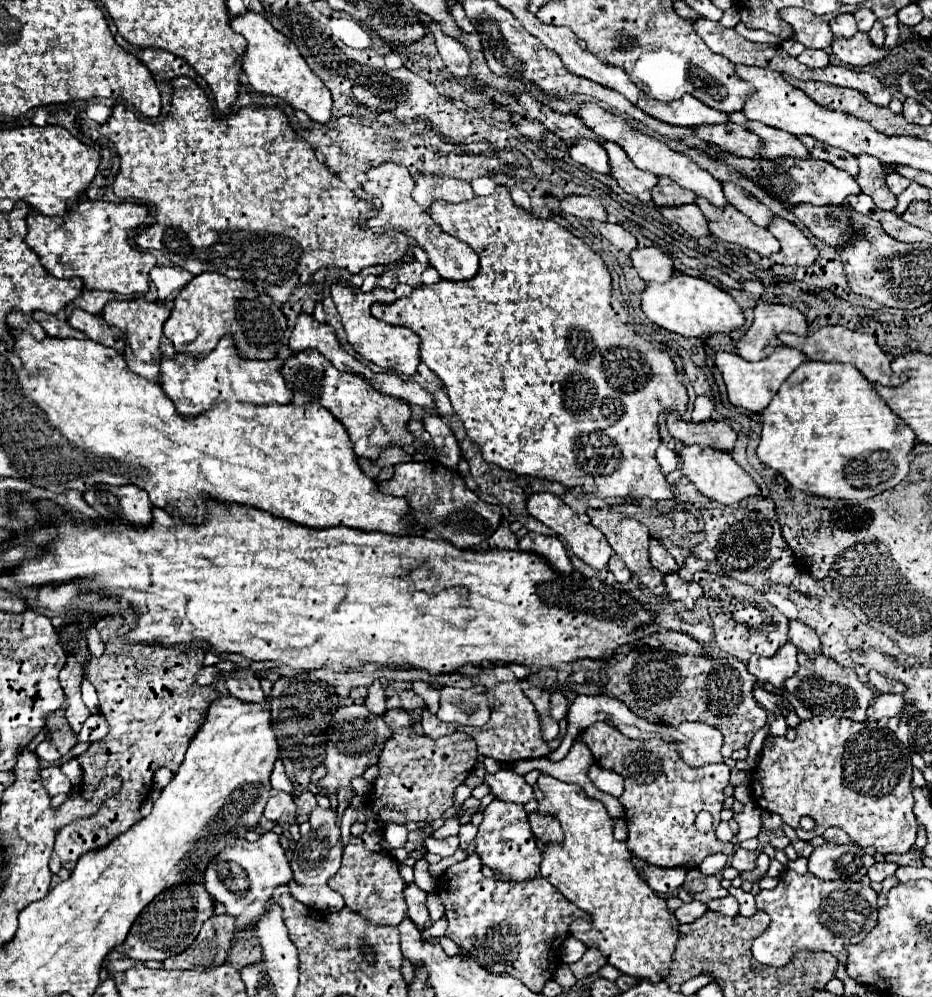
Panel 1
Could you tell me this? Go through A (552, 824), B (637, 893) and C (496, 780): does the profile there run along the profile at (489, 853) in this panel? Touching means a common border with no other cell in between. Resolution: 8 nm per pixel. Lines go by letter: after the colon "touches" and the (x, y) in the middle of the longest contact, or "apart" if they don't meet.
A: touches (530, 828)
B: touches (540, 862)
C: touches (509, 801)

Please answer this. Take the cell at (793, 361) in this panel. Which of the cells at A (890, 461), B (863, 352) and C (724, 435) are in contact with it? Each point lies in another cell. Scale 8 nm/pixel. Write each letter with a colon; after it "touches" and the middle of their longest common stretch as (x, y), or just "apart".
A: touches (780, 386)
B: touches (803, 353)
C: apart

